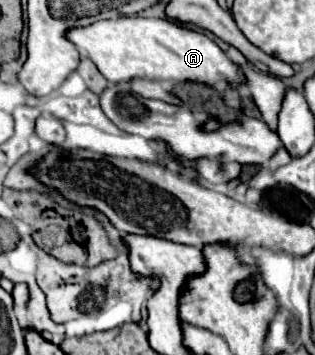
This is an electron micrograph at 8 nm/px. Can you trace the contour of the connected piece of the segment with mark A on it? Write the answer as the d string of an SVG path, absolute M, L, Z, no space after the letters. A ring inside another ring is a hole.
M107 19L77 31L69 31L69 41L73 41L81 55L89 57L111 83L129 83L137 77L165 79L175 83L197 81L211 87L221 81L229 83L231 87L241 87L247 83L243 69L233 63L213 39L171 19Z

